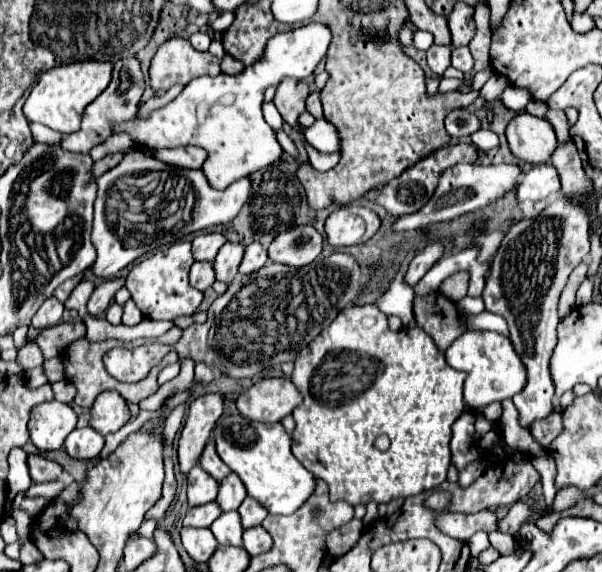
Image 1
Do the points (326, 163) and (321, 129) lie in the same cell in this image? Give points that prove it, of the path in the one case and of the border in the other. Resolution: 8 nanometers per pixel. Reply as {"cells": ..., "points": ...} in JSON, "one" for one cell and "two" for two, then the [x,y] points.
{"cells":"two","points":[[306,142],[312,148],[315,148],[318,152],[324,154],[332,154]]}

